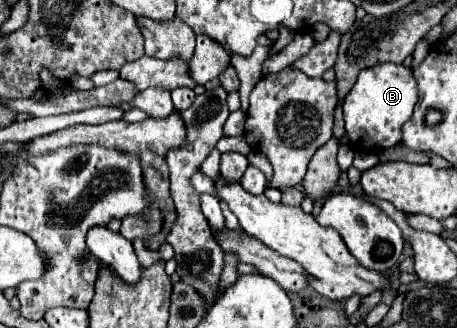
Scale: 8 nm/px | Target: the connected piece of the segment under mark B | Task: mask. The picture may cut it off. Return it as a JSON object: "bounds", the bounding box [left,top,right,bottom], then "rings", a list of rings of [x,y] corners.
{"bounds":[344,62,418,152],"rings":[[[394,62],[364,68],[344,98],[344,120],[352,148],[380,152],[384,148],[396,146],[402,138],[400,128],[412,116],[416,102],[418,86],[410,68]]]}

